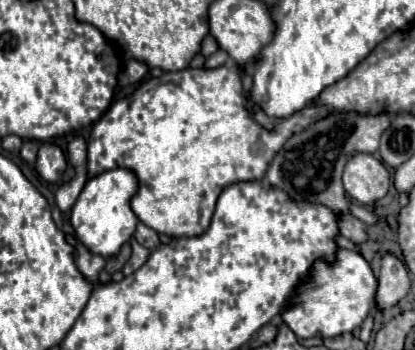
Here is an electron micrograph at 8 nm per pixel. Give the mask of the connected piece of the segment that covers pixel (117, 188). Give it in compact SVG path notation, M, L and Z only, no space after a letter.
M121 167L103 171L85 183L83 191L79 193L71 209L71 225L79 241L87 245L91 253L97 253L103 257L115 255L121 249L121 245L131 239L139 219L133 213L129 203L131 203L131 197L137 193L137 189L139 189L139 181L135 173L129 169L121 169Z

